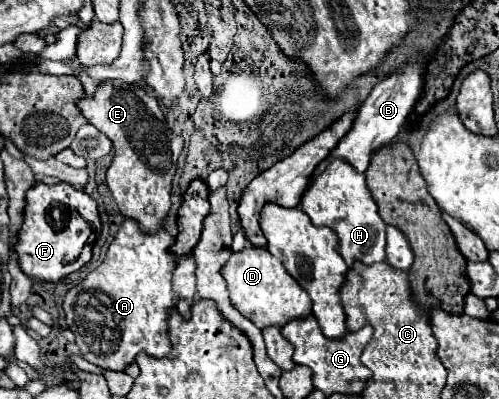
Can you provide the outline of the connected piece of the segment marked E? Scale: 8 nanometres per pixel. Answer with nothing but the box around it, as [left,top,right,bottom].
[77,80,183,232]

